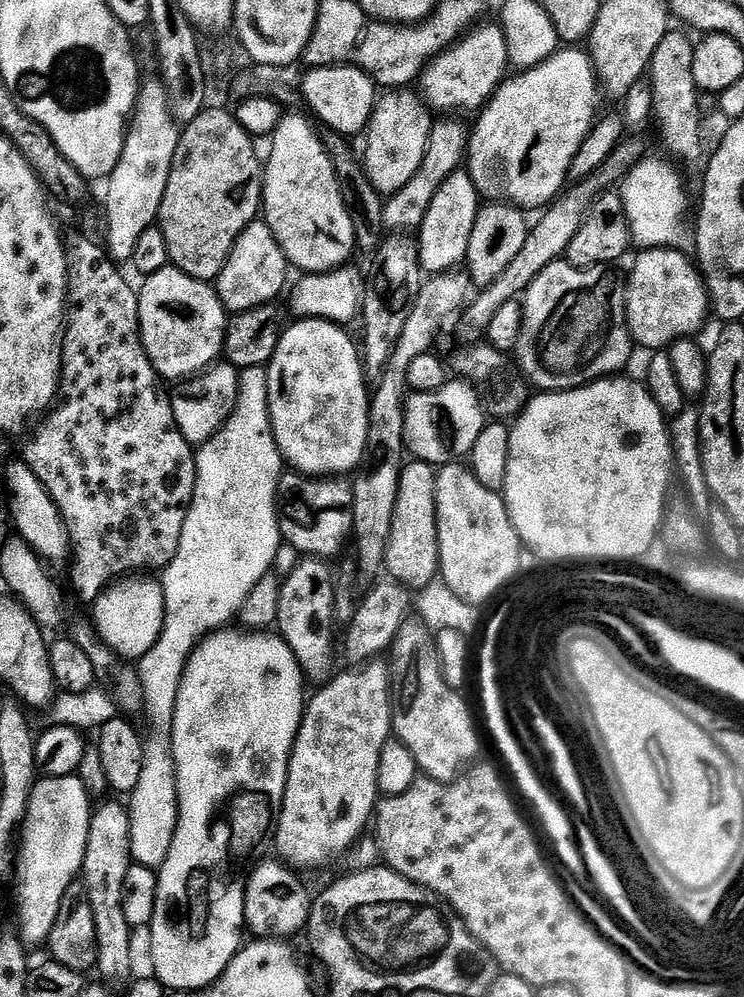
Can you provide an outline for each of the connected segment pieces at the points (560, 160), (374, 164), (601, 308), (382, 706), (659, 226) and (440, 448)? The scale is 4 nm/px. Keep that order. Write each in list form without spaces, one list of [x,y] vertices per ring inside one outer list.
[[[576,46],[561,47],[549,60],[543,60],[538,66],[521,71],[519,74],[516,74],[513,80],[512,77],[505,79],[504,83],[496,89],[496,93],[492,96],[491,100],[484,105],[482,111],[479,113],[479,116],[481,116],[480,121],[476,124],[476,129],[474,127],[471,129],[468,151],[466,153],[466,171],[471,174],[474,186],[481,197],[487,198],[492,202],[507,202],[521,210],[529,210],[528,208],[541,207],[540,209],[543,209],[545,206],[551,205],[565,191],[568,171],[572,165],[572,160],[578,154],[578,150],[582,146],[584,139],[592,131],[593,125],[598,120],[598,113],[601,111],[599,108],[602,85],[597,77],[596,67],[592,65],[591,55],[587,51],[579,52],[580,50]]]
[[[392,90],[381,95],[372,113],[368,136],[368,150],[362,156],[363,165],[369,182],[377,192],[390,197],[418,170],[428,149],[428,139],[432,133],[434,116],[426,107],[423,99],[412,90]]]
[[[557,262],[546,266],[546,270],[542,270],[542,274],[538,274],[538,278],[534,278],[532,285],[524,291],[522,297],[524,317],[522,318],[520,333],[518,334],[518,342],[514,349],[514,357],[516,356],[517,362],[520,363],[521,370],[524,371],[525,377],[523,376],[523,379],[527,381],[533,389],[536,387],[536,390],[539,390],[541,393],[568,392],[571,388],[583,388],[584,385],[590,384],[594,380],[602,380],[619,373],[627,366],[628,359],[632,356],[632,348],[634,349],[634,341],[632,335],[628,332],[628,321],[624,318],[624,305],[618,292],[616,296],[616,276],[612,271],[613,269],[608,266],[581,270],[570,263]]]
[[[373,658],[367,662],[361,663],[359,666],[352,666],[352,669],[349,672],[344,672],[341,676],[336,676],[332,681],[329,682],[328,685],[325,686],[324,689],[321,690],[320,693],[317,694],[316,697],[309,699],[307,701],[305,710],[304,710],[304,721],[300,723],[300,729],[298,730],[298,734],[296,735],[296,741],[294,742],[294,746],[292,747],[292,756],[288,760],[288,777],[286,778],[286,786],[284,787],[284,799],[280,801],[278,805],[278,823],[274,828],[274,836],[276,832],[276,844],[280,847],[279,855],[283,857],[285,861],[293,860],[296,864],[320,864],[324,859],[330,857],[332,854],[336,854],[346,848],[350,844],[350,840],[354,839],[356,835],[359,834],[360,831],[364,828],[364,823],[369,823],[369,820],[373,817],[375,813],[376,806],[378,803],[378,758],[382,754],[382,746],[386,746],[386,742],[393,735],[392,730],[392,698],[389,691],[389,665],[385,663],[385,661],[380,658]]]
[[[663,159],[644,160],[628,177],[624,180],[624,188],[622,187],[622,195],[624,197],[624,209],[626,210],[626,218],[628,225],[632,231],[633,241],[641,249],[649,248],[667,248],[675,245],[677,242],[676,234],[680,230],[680,215],[684,212],[684,196],[680,190],[679,180],[672,174],[673,167],[666,163]]]
[[[452,378],[433,392],[416,392],[413,397],[405,403],[403,411],[407,451],[409,448],[415,459],[433,466],[463,461],[486,423],[486,409],[477,385],[464,378]]]

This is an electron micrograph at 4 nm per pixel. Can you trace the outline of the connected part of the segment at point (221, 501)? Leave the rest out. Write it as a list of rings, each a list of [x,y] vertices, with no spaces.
[[[246,368],[240,374],[240,393],[234,414],[206,443],[199,445],[196,458],[196,489],[192,505],[182,526],[182,538],[176,557],[163,569],[162,585],[165,596],[164,625],[152,649],[138,661],[140,681],[144,687],[143,711],[156,724],[171,725],[176,709],[180,680],[188,665],[192,651],[200,641],[223,629],[227,620],[237,619],[246,594],[258,586],[263,576],[273,571],[272,563],[280,552],[282,537],[276,517],[276,498],[282,479],[280,447],[272,433],[270,406],[268,405],[268,370]]]

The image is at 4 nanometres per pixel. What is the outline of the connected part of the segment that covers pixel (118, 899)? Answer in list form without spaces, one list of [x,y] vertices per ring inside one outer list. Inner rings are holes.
[[[108,800],[93,811],[82,867],[82,892],[94,916],[96,968],[105,976],[105,981],[120,980],[132,968],[132,944],[128,941],[130,929],[122,910],[126,870],[132,863],[132,817],[129,809],[125,805],[123,808],[116,800]]]

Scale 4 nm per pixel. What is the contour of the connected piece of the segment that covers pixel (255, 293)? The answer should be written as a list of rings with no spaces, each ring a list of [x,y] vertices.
[[[257,218],[250,226],[246,226],[246,230],[242,230],[238,242],[234,242],[234,250],[230,250],[230,258],[214,287],[229,313],[245,312],[273,303],[288,280],[288,272],[290,265],[284,257],[282,246],[278,246],[270,226],[263,219]]]

